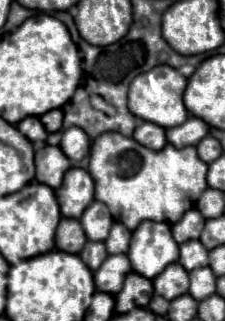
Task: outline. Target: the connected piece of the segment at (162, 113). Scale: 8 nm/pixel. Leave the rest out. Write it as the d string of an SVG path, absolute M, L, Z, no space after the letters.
M156 66L150 72L144 72L136 76L130 84L128 92L128 108L136 118L142 118L146 122L154 122L162 128L174 128L176 124L182 124L188 118L188 110L184 108L184 90L186 90L186 78L172 66Z

